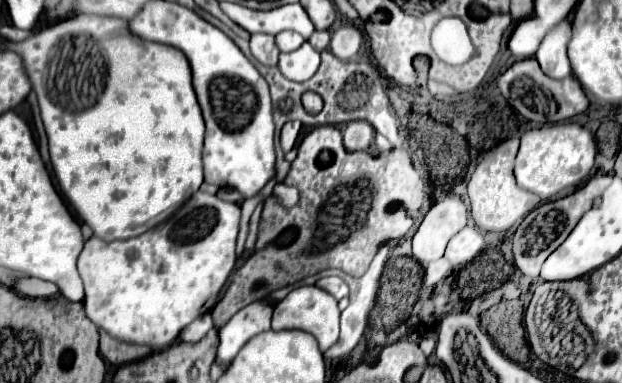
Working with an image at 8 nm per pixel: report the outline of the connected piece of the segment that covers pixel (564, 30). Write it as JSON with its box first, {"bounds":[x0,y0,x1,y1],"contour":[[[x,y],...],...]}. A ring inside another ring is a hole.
{"bounds":[535,20,573,80],"contour":[[[563,20],[559,26],[555,26],[541,42],[535,58],[541,64],[543,72],[555,80],[563,80],[567,76],[573,76],[569,58],[567,58],[567,42],[571,38],[571,24],[569,20]]]}

